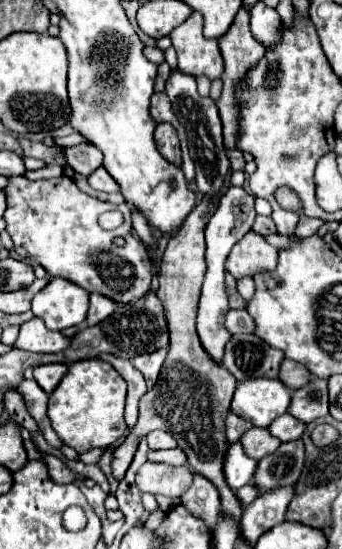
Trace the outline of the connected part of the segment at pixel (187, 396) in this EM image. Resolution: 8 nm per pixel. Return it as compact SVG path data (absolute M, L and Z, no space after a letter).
M229 168L229 174L225 176L225 186L221 188L221 194L217 198L203 198L189 218L185 218L181 230L169 240L161 270L159 270L159 290L157 296L163 302L165 320L169 326L169 352L165 358L165 364L161 368L159 380L155 386L141 398L139 402L139 420L135 428L129 432L129 436L123 440L123 444L115 450L113 458L113 474L121 480L137 452L139 440L147 436L153 430L165 430L173 434L179 448L187 454L189 468L213 482L221 494L221 514L233 518L235 522L241 522L243 504L237 498L237 494L229 488L225 482L225 450L229 448L229 440L225 436L225 418L229 414L231 398L237 388L237 380L229 370L223 368L223 364L213 362L209 354L205 354L205 348L199 342L197 330L195 330L195 316L197 316L197 304L201 296L203 276L205 276L205 236L203 230L207 226L207 220L213 216L213 210L217 210L217 202L229 190L231 186L231 174L233 168Z

